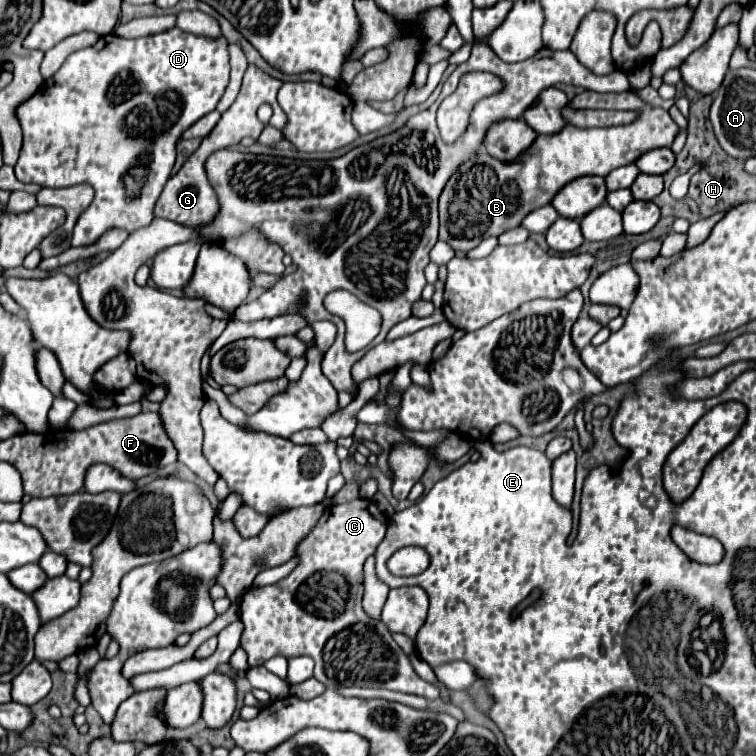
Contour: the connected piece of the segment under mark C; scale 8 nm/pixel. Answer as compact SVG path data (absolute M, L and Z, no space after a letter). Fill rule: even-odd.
M356 499L344 505L330 505L326 507L324 515L320 517L318 525L312 529L312 533L298 545L298 567L284 579L280 579L274 585L266 587L252 587L248 593L244 593L240 603L240 619L244 623L242 631L242 649L248 653L248 667L262 667L270 657L282 655L286 659L308 655L314 659L314 677L324 683L326 687L376 687L376 689L390 689L400 693L412 693L426 697L428 701L438 699L438 689L424 679L420 679L408 657L402 653L402 649L394 643L388 627L380 621L370 619L360 605L362 597L362 565L368 555L374 553L376 545L382 541L388 527L388 517L380 513L374 501L368 499ZM338 581L346 581L346 591L342 591L344 599L344 611L330 619L326 617L326 609L342 607L340 603L340 591L342 587L336 587Z

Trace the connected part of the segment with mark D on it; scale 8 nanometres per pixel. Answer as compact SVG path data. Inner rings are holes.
M174 27L170 31L164 33L156 33L156 35L148 35L148 37L138 37L138 39L122 39L118 35L104 35L98 39L96 45L74 51L64 63L62 67L56 71L56 75L52 75L50 79L44 81L44 85L40 87L40 91L30 97L28 101L24 101L18 107L18 119L24 131L24 145L20 151L20 159L18 159L18 171L16 177L24 183L38 183L42 187L72 187L72 185L80 185L80 183L88 183L94 187L94 201L90 203L90 207L80 215L76 227L74 227L74 237L72 237L72 245L74 247L82 247L82 245L92 245L96 243L108 229L120 227L120 229L128 229L128 231L136 231L142 227L148 227L154 219L154 205L164 189L164 183L170 177L170 171L174 167L176 161L176 141L180 139L180 135L192 125L196 123L200 117L204 117L206 113L216 109L216 103L220 101L226 85L228 85L228 73L230 73L230 65L228 65L228 41L224 37L220 39L206 39L206 37L196 37L190 33L184 33L182 29ZM134 127L134 129L132 129ZM128 173L130 173L130 203L128 203Z

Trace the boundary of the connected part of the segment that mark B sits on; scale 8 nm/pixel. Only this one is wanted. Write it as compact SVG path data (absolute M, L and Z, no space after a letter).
M584 91L576 97L576 107L636 109L640 111L640 117L626 127L576 129L566 125L556 135L538 135L532 147L510 163L498 161L482 149L450 177L440 195L440 241L446 241L454 251L470 251L480 245L482 239L498 237L500 233L518 227L532 209L552 203L556 193L570 181L586 175L606 177L612 169L634 163L650 149L670 147L680 131L668 111L646 105L630 91L612 95Z

